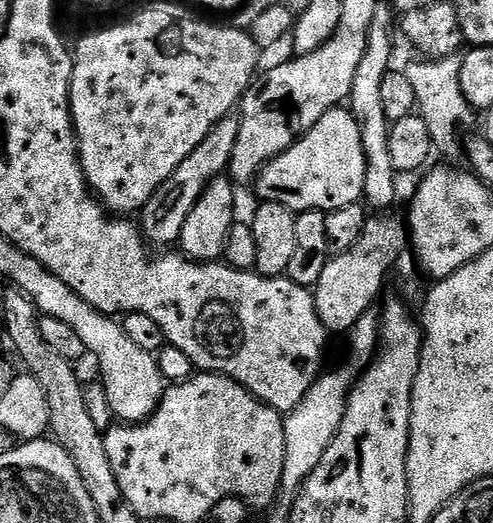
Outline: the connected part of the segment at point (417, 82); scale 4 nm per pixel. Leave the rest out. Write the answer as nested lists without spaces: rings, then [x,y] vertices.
[[[449,56],[446,60],[432,60],[422,58],[411,68],[405,69],[408,82],[412,82],[412,90],[416,90],[418,99],[417,111],[428,122],[428,134],[432,134],[432,142],[439,153],[454,156],[463,151],[464,144],[458,141],[458,128],[462,128],[473,116],[475,109],[471,108],[468,98],[460,90],[461,59],[458,56]]]

